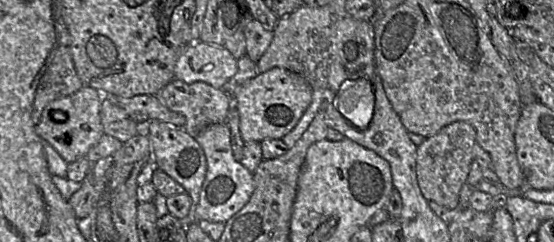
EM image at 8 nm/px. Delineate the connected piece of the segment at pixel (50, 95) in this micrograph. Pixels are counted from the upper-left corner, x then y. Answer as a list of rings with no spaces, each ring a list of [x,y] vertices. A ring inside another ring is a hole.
[[[57,45],[35,93],[32,110],[34,127],[39,123],[48,103],[72,95],[82,87],[83,84],[74,67],[70,47]]]

